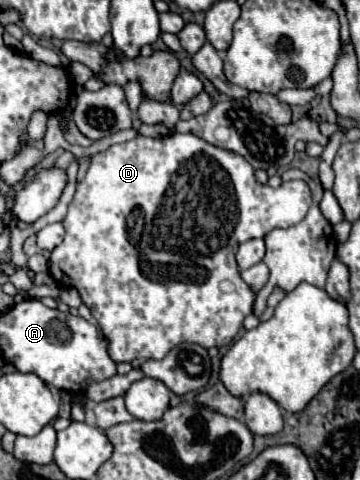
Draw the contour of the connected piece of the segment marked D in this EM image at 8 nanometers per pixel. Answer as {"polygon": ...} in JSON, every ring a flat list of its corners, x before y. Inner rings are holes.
{"polygon":[[170,133,160,139,152,137,136,137,132,141,112,145,102,153,96,153,90,161,90,167,86,171,86,177,78,183,74,199,68,205,68,213,62,221,66,229,64,241,52,251,50,255,50,275,60,287,74,287,78,289,82,303,92,311,92,317,98,321,106,341,108,341,108,353,112,361,132,361,132,359,162,359,180,343,198,343,204,349,210,347,224,347,228,345,238,329,242,327,242,319,252,313,254,305,254,291,242,281,236,265,236,251,238,245,248,239,262,239,270,229,274,227,290,227,302,221,308,213,312,199,310,189,304,181,288,181,282,183,280,189,272,189,270,185,258,185,254,179,254,169,244,161,238,159,238,155,230,155,230,151,222,151,220,147,214,147,196,135,182,135,182,133]]}

